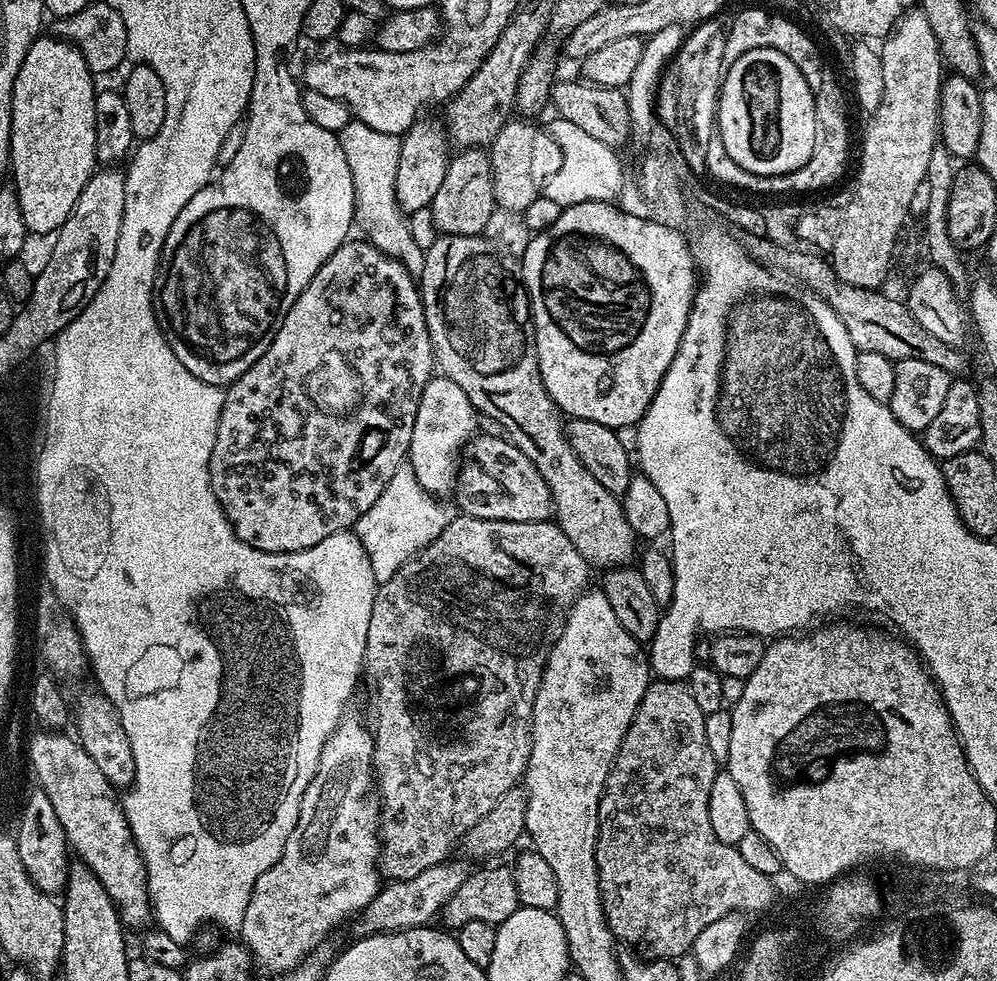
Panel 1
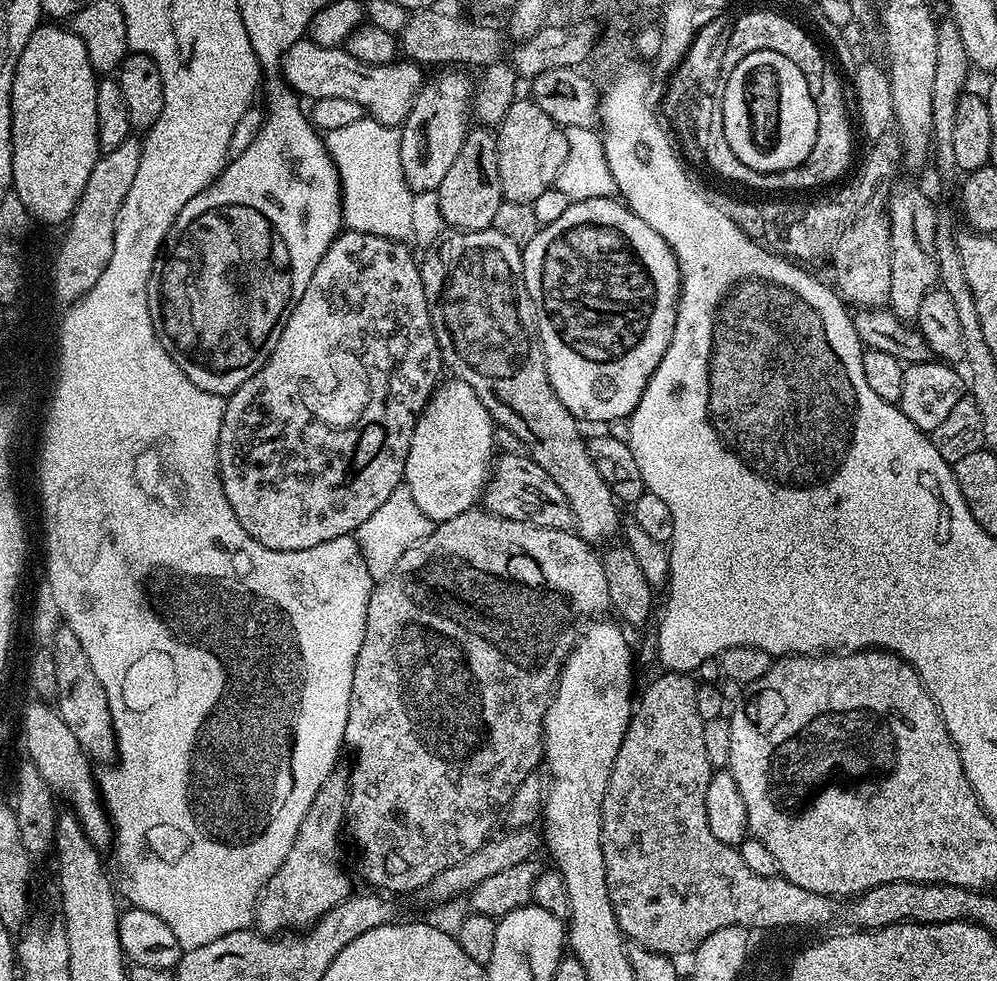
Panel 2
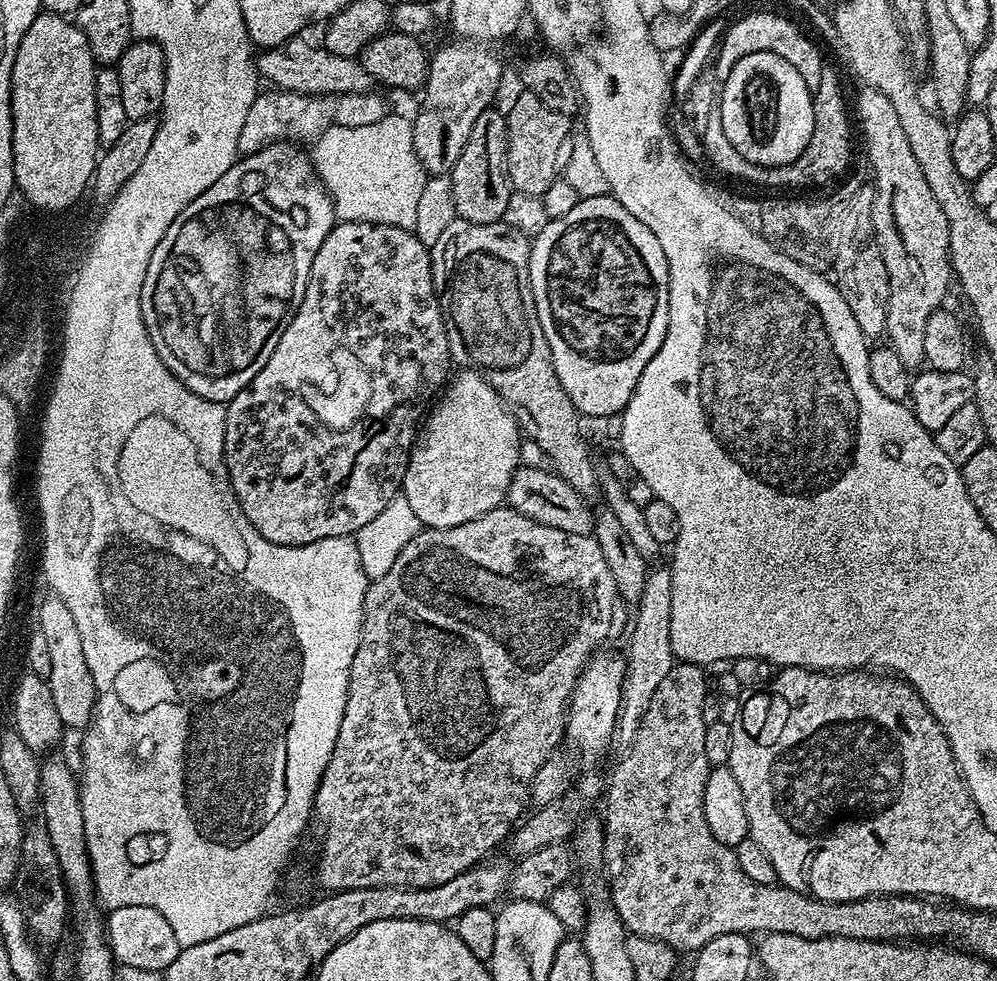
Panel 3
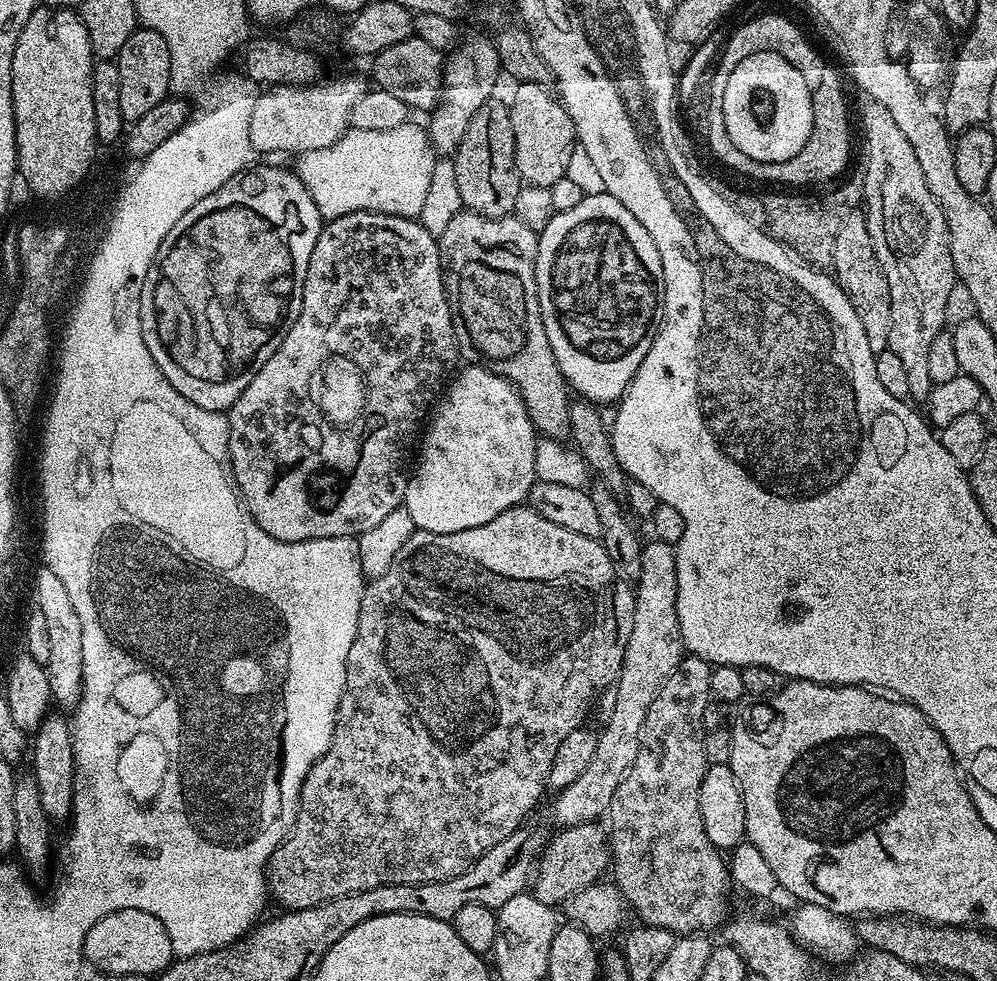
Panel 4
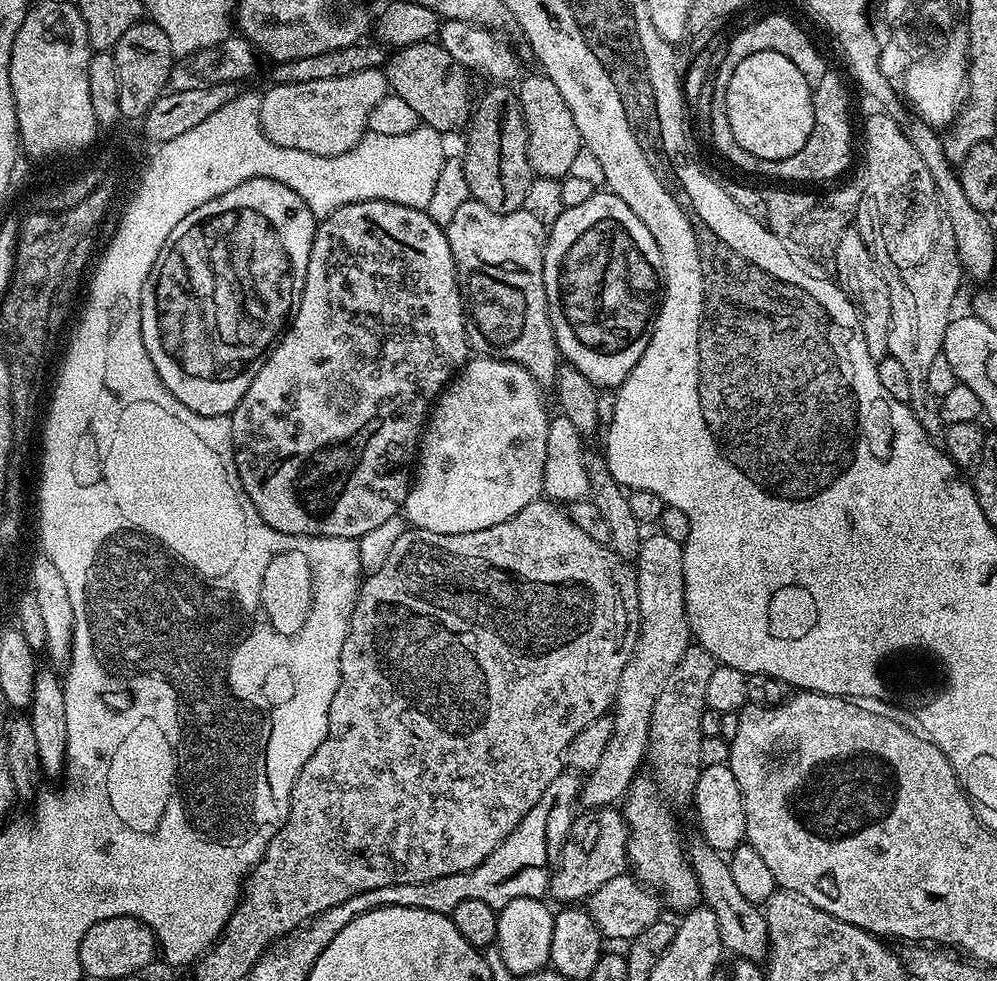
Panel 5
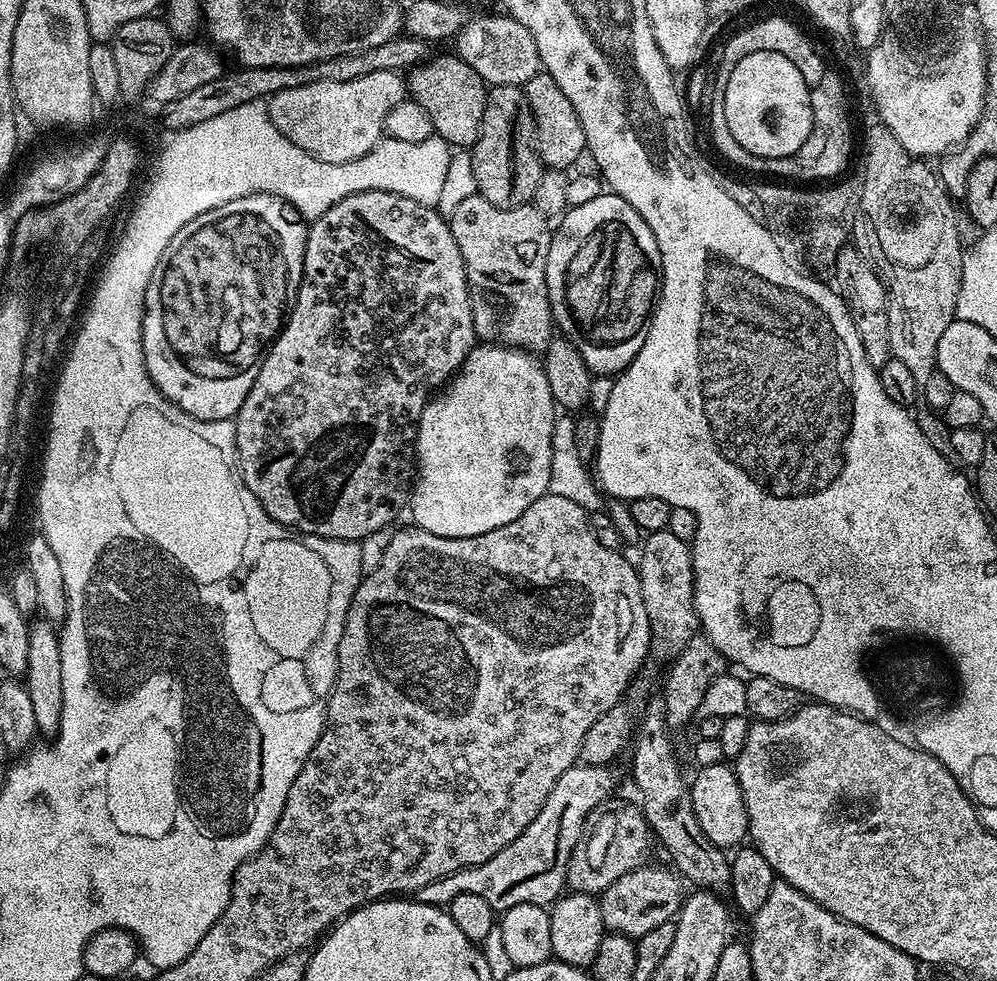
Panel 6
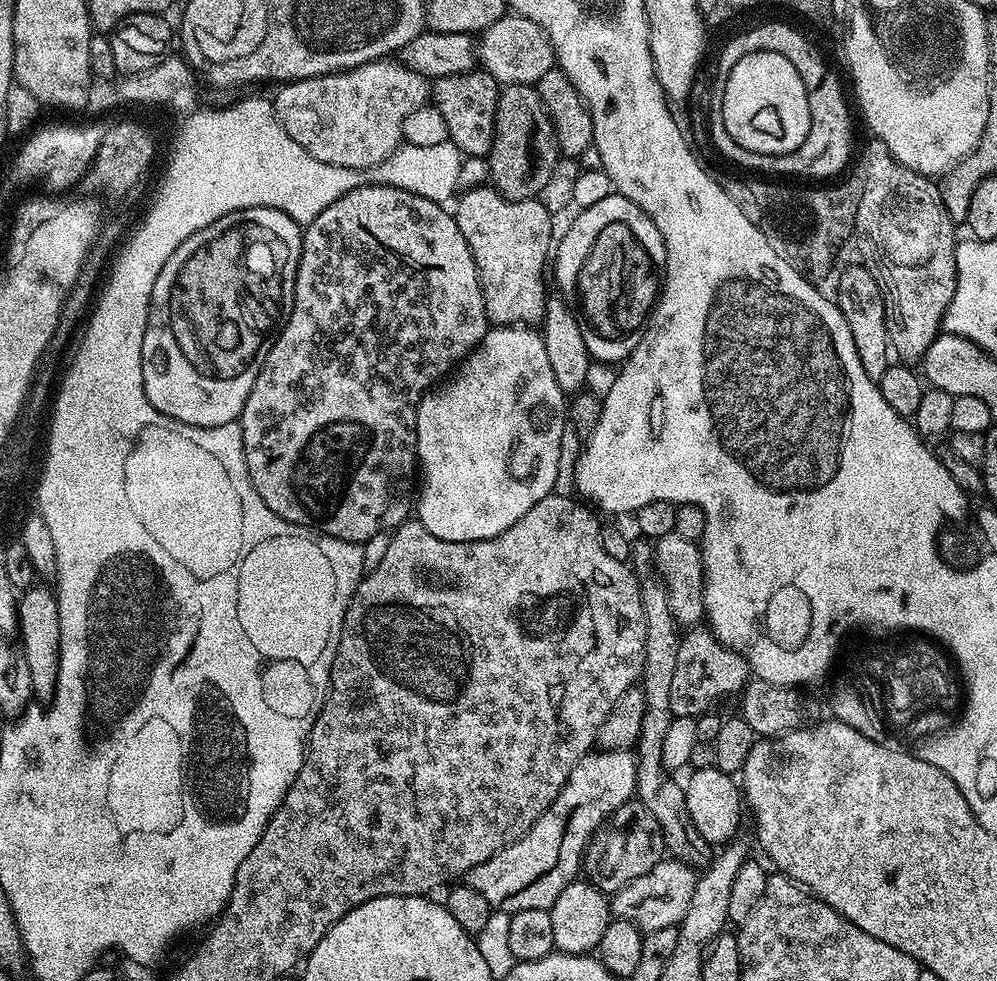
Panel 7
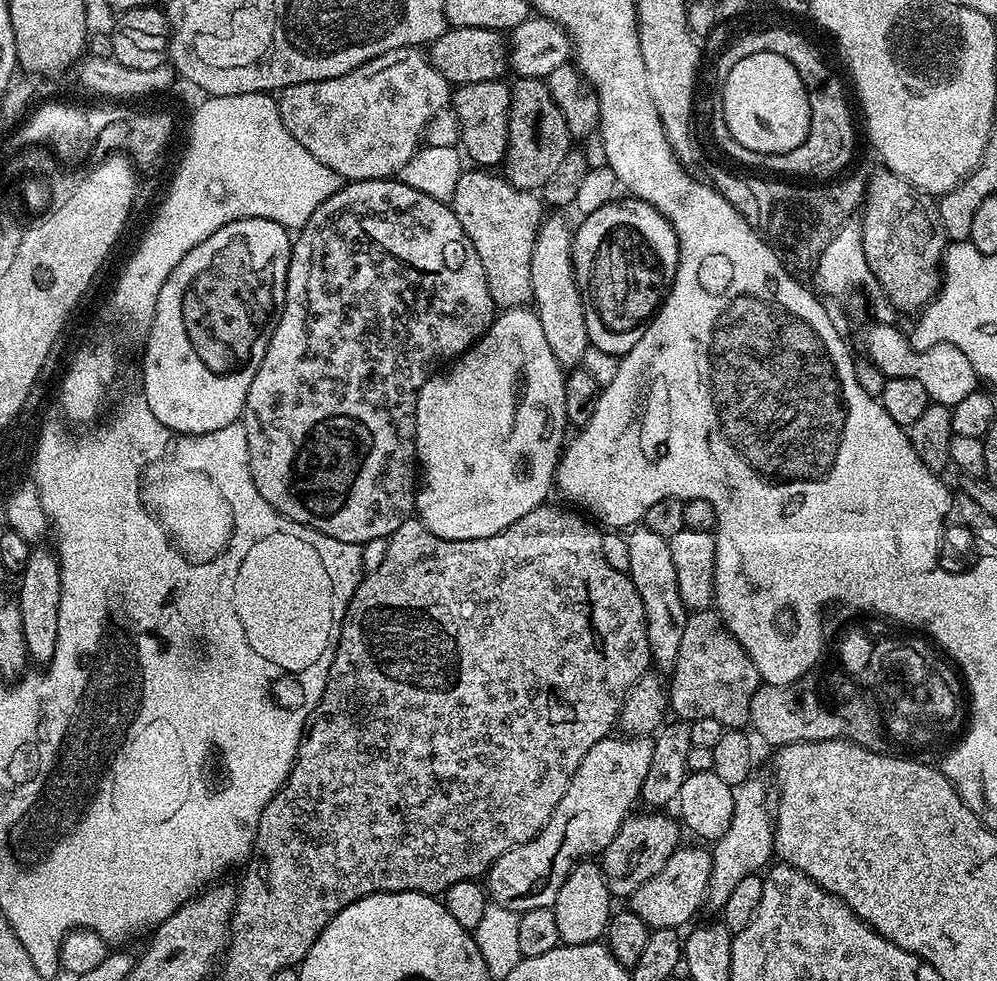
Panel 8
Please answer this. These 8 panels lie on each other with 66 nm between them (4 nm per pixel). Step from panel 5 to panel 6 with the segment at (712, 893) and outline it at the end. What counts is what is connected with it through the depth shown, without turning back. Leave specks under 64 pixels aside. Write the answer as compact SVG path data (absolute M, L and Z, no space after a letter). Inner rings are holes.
M656 694L649 698L648 705L644 708L644 717L640 720L640 729L637 732L635 729L634 732L636 746L632 750L632 780L636 783L637 790L640 791L640 797L638 797L640 809L644 812L644 816L648 820L648 827L652 829L655 839L664 843L669 858L673 860L671 863L674 865L675 871L689 885L691 885L690 883L696 884L692 886L700 890L727 889L732 883L732 865L729 857L726 855L725 849L714 846L714 842L710 842L710 838L706 838L706 834L702 834L702 826L698 826L698 818L694 818L690 784L686 776L684 780L683 774L680 773L680 766L676 762L675 754L672 753L672 742L668 735L670 735L670 729L666 718L664 698L663 695Z

